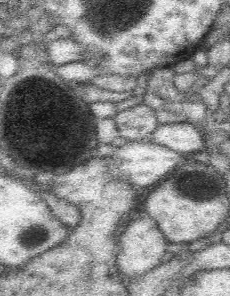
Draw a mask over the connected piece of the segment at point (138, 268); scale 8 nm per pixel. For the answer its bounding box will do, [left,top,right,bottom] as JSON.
[115,212,169,279]

